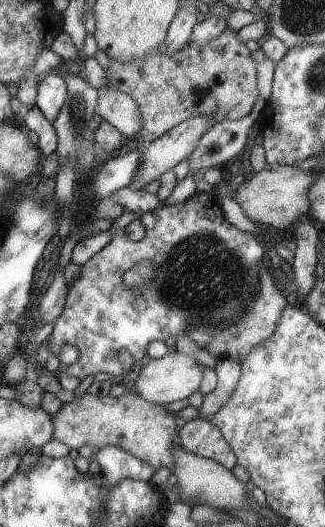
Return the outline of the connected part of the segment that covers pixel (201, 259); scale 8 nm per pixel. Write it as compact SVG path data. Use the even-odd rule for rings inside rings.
M211 192L209 193L197 193L196 195L192 195L192 197L188 198L184 202L167 205L162 204L162 207L156 208L152 211L147 211L142 215L138 216L133 211L125 210L123 214L117 217L113 221L113 225L110 228L113 232L114 236L111 242L103 247L99 252L95 253L85 264L83 265L84 270L82 271L82 276L78 278L77 281L74 282L73 285L68 287L68 293L66 296L66 305L63 311L63 314L54 322L54 331L47 338L49 341L49 346L51 352L54 356L59 358L59 354L61 354L61 350L63 350L63 346L67 346L67 344L71 344L71 346L75 346L79 352L78 359L73 362L73 364L69 364L67 368L63 368L60 372L66 373L71 376L76 376L82 381L84 378L87 378L89 374L97 374L97 372L107 372L113 377L113 380L119 380L121 376L119 374L123 374L123 366L121 366L121 362L119 362L119 350L123 350L123 348L127 348L127 350L133 355L134 360L144 359L146 356L145 350L147 350L147 346L153 342L153 340L163 340L165 342L169 336L175 335L183 335L184 330L189 325L222 325L223 323L228 323L229 321L234 321L237 317L240 317L243 312L245 305L248 305L248 302L258 293L260 282L260 270L259 262L261 262L261 256L263 256L263 246L259 244L259 240L255 242L255 235L248 233L247 231L241 231L239 228L235 228L234 225L231 225L226 219L223 211L221 210L221 202L217 197ZM136 218L139 218L141 224L143 224L143 228L145 228L145 236L141 238L141 240L133 241L129 239L127 236L127 225L130 222L133 222ZM151 259L154 262L154 265L158 266L158 276L151 281L150 285L147 285L140 291L132 291L128 289L122 281L123 273L138 265L139 261Z

